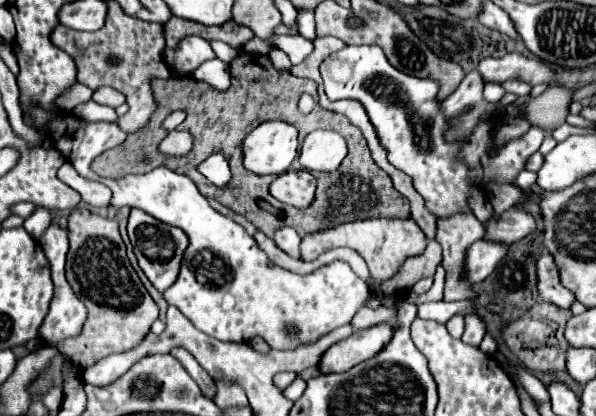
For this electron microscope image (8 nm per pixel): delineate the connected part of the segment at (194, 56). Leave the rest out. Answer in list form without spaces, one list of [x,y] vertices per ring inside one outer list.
[[[196,35],[184,38],[177,49],[166,47],[164,51],[164,61],[169,68],[178,68],[182,74],[194,72],[202,62],[212,58],[216,58],[216,54],[210,42]]]

